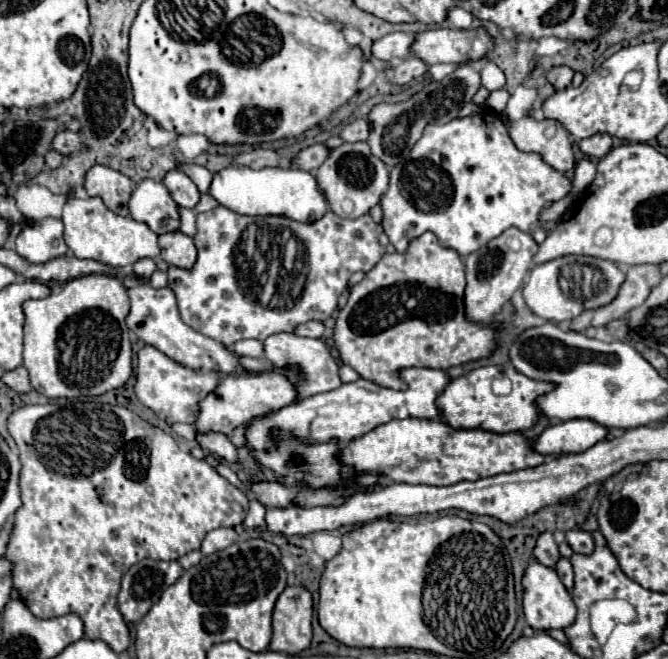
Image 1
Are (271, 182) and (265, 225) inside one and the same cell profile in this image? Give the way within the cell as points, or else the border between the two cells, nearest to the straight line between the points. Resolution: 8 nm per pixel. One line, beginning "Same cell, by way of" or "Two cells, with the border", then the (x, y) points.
Two cells, with the border (220, 205), (233, 210), (237, 214), (247, 216), (282, 216), (302, 223), (316, 222), (330, 209)

